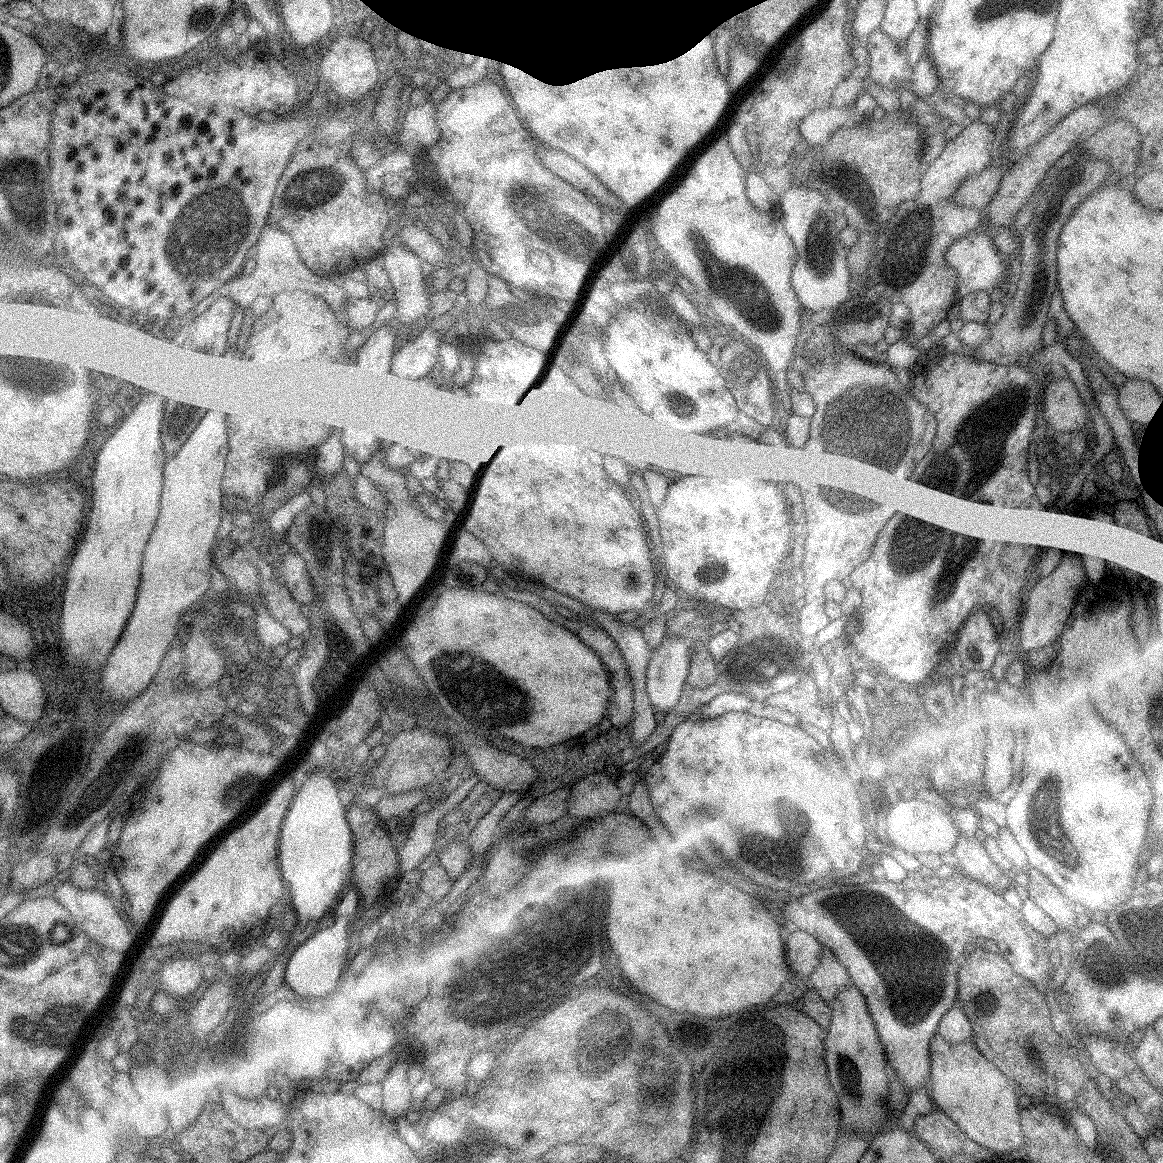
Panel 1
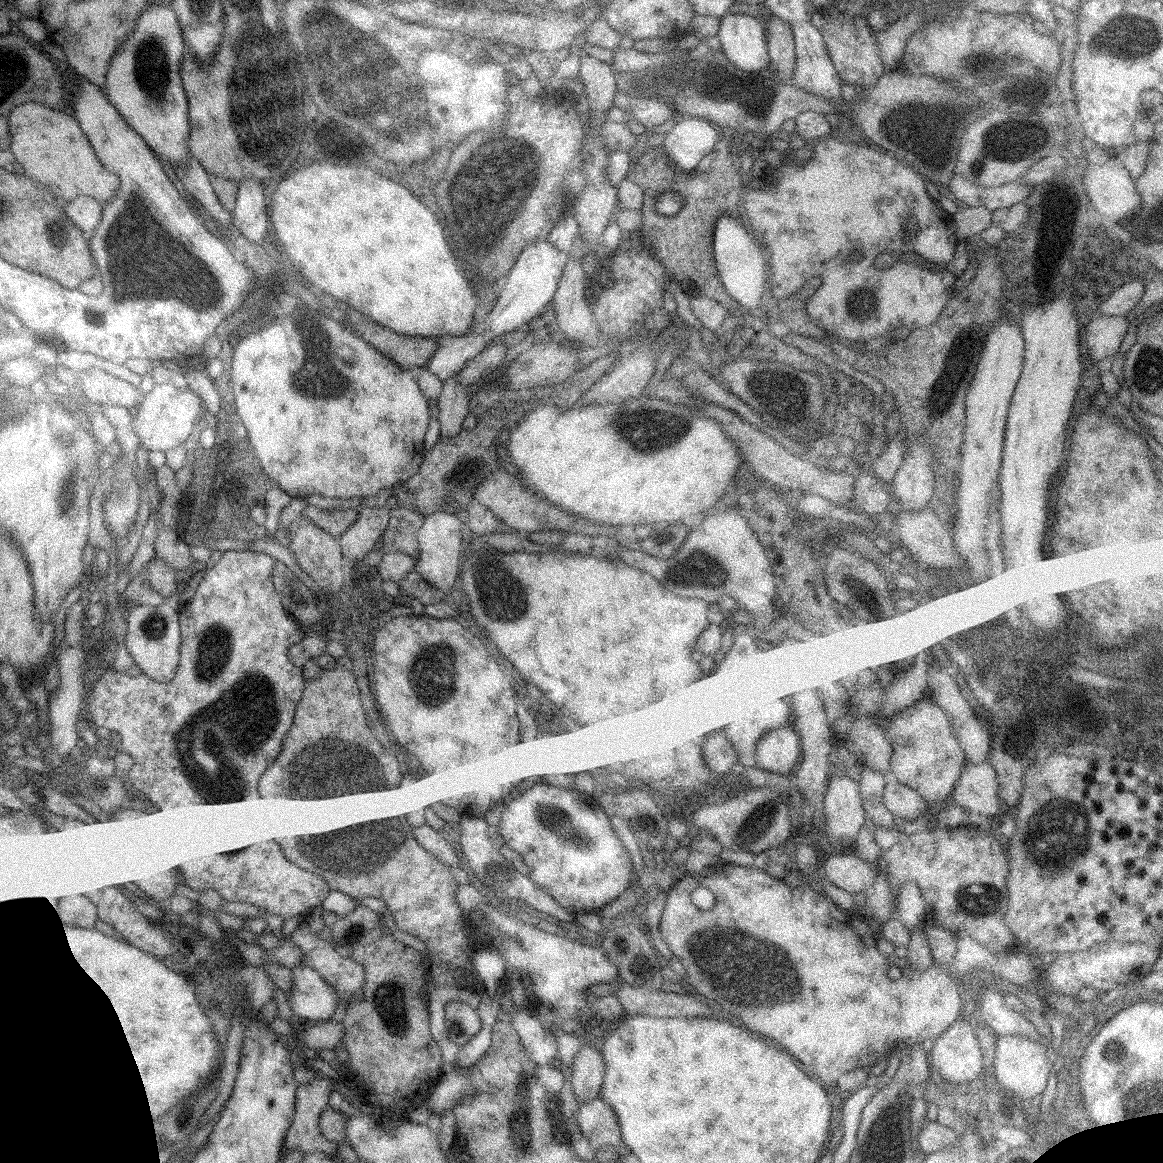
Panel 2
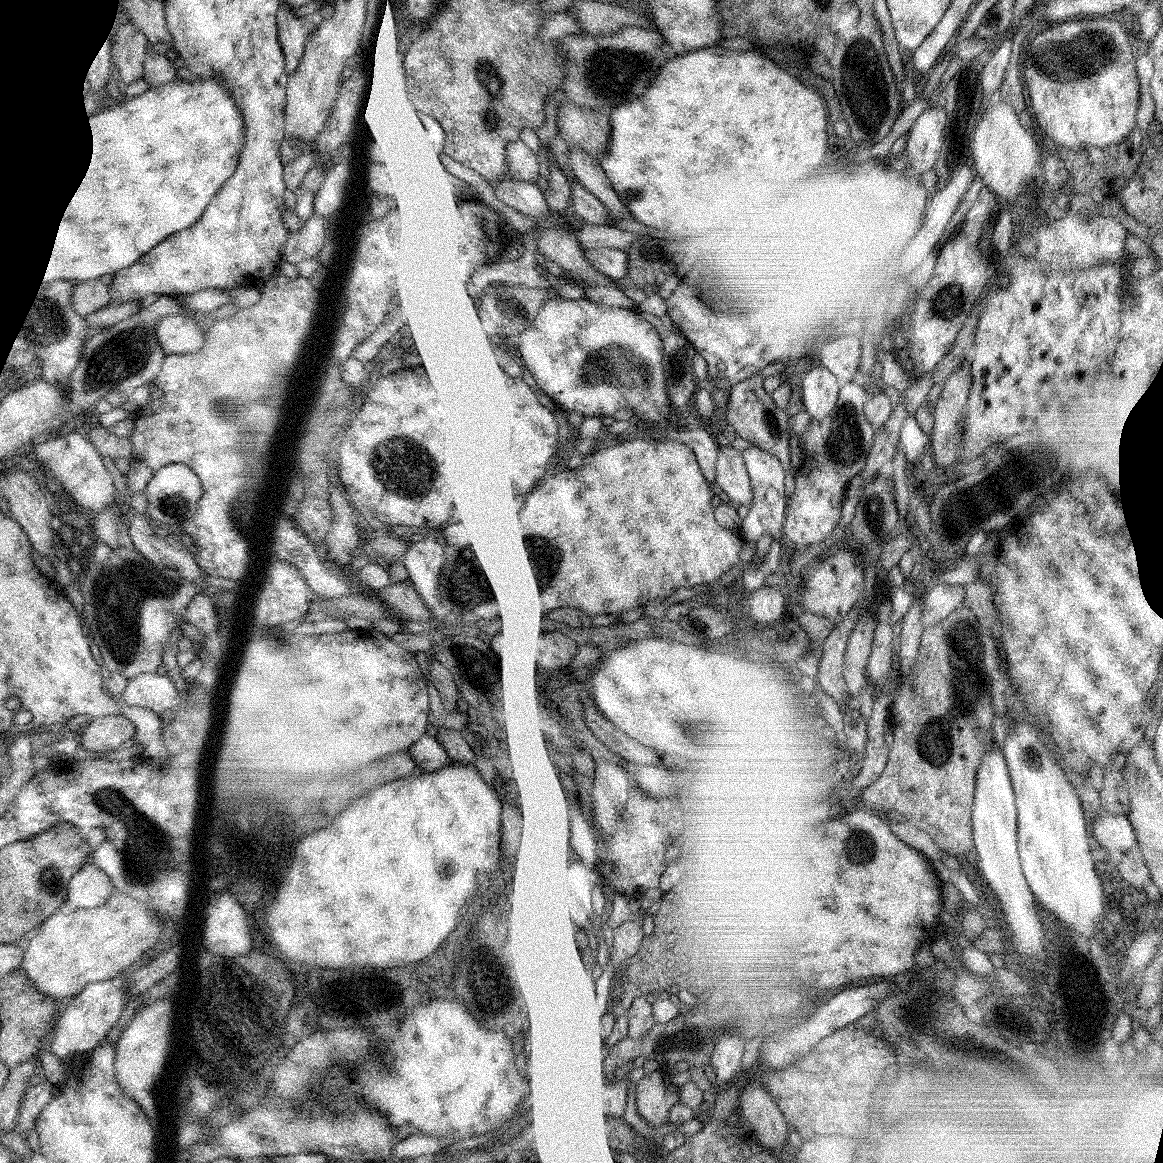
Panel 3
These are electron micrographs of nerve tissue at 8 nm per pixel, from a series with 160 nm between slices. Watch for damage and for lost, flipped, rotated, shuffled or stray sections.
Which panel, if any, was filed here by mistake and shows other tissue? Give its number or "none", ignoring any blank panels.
none

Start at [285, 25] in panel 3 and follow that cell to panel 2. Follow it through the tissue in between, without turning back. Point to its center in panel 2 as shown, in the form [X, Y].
[312, 1100]

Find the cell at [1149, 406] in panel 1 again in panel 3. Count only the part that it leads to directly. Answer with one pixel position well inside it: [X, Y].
[91, 295]

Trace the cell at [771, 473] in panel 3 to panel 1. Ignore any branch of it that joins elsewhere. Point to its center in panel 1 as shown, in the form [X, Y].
[413, 363]

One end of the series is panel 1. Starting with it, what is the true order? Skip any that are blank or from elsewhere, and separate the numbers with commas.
1, 2, 3

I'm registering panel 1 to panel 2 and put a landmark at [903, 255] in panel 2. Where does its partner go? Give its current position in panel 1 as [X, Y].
[186, 840]

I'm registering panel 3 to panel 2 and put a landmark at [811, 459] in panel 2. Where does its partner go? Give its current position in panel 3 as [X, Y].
[826, 708]

